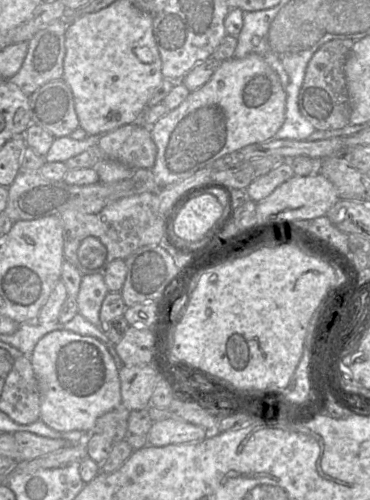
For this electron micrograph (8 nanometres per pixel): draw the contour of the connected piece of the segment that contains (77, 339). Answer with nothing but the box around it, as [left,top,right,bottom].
[31,330,122,432]

